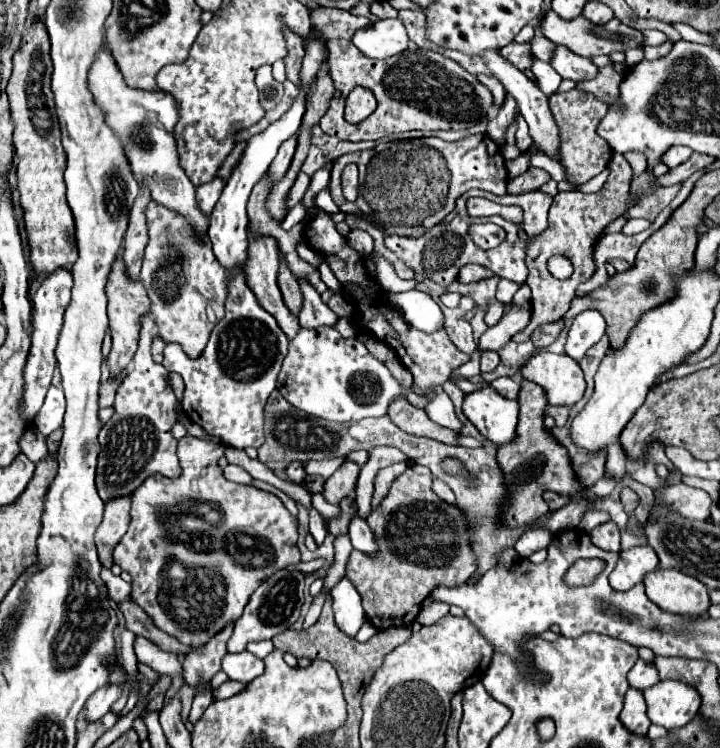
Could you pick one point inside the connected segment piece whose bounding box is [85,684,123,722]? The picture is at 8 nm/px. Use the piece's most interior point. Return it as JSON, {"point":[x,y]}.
{"point":[100,703]}

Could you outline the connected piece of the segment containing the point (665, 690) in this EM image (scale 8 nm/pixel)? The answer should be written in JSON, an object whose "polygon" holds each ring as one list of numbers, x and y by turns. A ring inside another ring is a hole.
{"polygon":[[663,680,643,692,649,720,667,730,689,724,701,708,699,692,679,680]]}

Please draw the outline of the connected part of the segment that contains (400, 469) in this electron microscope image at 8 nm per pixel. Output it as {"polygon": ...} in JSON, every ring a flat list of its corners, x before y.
{"polygon":[[397,462,397,464,391,464,391,466,383,468,383,470,379,470,379,474,377,474,377,478,375,478,375,492,373,492,371,510,373,510,375,506,379,506,379,502,383,500,383,496,387,496,387,490,389,490,393,478,399,476,399,474,403,474,405,470,407,470,407,462]]}

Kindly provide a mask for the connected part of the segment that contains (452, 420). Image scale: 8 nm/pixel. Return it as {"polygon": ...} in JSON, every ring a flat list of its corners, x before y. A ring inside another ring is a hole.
{"polygon":[[437,392,437,396,427,404,427,414,433,422,437,422,439,426,445,426,445,428,451,428,455,432,461,432,463,430,463,422,457,418,455,410,453,410,453,404,449,400,449,396,445,392]]}

